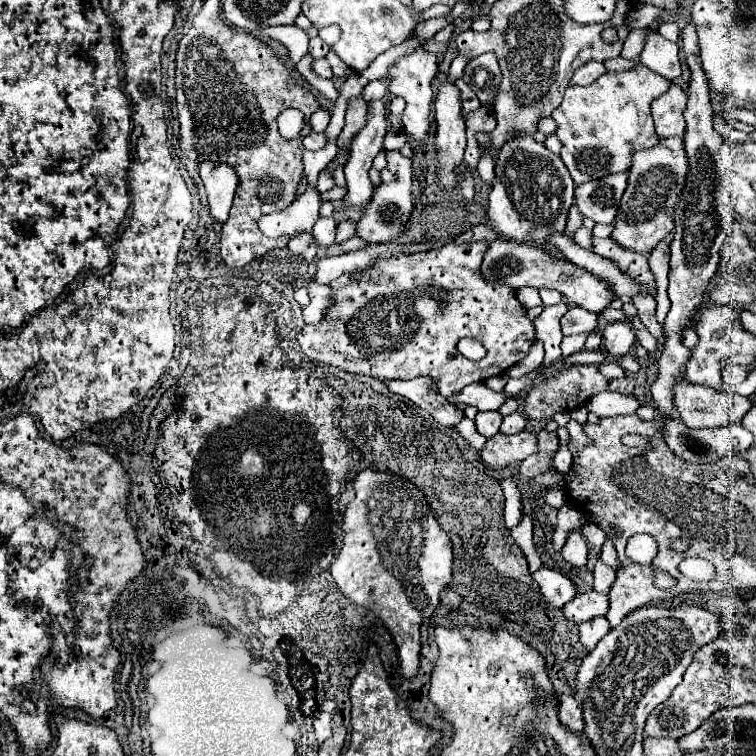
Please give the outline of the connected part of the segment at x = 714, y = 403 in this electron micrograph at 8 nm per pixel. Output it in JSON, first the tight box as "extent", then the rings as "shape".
{"extent":[674,377,752,429],"shape":[[[682,377],[674,385],[674,403],[676,403],[676,409],[678,409],[684,425],[692,427],[692,429],[710,429],[710,427],[740,423],[742,417],[752,407],[748,397],[740,397],[734,393],[726,393],[726,391],[716,391],[716,389],[710,389],[704,385],[688,385],[688,383],[684,383]]]}

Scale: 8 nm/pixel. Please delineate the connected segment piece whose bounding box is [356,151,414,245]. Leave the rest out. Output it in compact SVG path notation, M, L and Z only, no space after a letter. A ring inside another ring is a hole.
M386 151L386 159L388 159L388 169L394 173L394 181L390 183L382 183L373 193L362 219L358 221L358 229L356 235L362 237L366 243L390 243L394 239L398 239L402 235L402 231L406 229L406 223L410 221L410 213L412 213L412 163L410 159L402 157L398 151Z

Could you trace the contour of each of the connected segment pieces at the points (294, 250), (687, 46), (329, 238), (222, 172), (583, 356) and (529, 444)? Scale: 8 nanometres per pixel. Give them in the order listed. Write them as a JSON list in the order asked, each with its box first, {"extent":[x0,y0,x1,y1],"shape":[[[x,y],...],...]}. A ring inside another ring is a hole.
[{"extent":[287,232,313,255],"shape":[[[303,232],[290,239],[287,248],[292,255],[302,255],[308,248],[313,236],[311,233]]]},{"extent":[682,23,698,55],"shape":[[[688,23],[682,31],[682,47],[684,47],[686,55],[692,55],[698,51],[698,33],[692,23]]]},{"extent":[312,217,336,247],"shape":[[[320,217],[312,229],[314,233],[314,239],[320,247],[332,247],[334,245],[334,233],[336,233],[336,221],[334,219],[326,219],[326,217]]]},{"extent":[200,161,238,223],"shape":[[[202,161],[200,163],[200,177],[202,177],[206,193],[208,193],[208,205],[210,205],[212,217],[216,221],[224,223],[228,219],[234,191],[238,187],[236,171],[226,163],[216,165],[212,161]]]},{"extent":[563,350,606,366],"shape":[[[581,350],[577,353],[574,353],[568,357],[563,357],[564,362],[567,366],[571,366],[573,364],[602,364],[606,357],[601,350],[597,351],[588,351],[588,350]]]},{"extent":[480,431,536,469],"shape":[[[520,431],[514,435],[496,433],[486,441],[480,455],[488,465],[502,469],[520,465],[534,451],[536,451],[536,433]]]}]

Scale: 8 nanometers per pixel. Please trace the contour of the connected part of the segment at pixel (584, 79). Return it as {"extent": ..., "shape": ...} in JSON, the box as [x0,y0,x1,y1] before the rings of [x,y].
{"extent":[572,61,608,85],"shape":[[[590,61],[590,63],[584,63],[572,77],[572,83],[574,85],[590,85],[594,83],[600,75],[604,75],[608,69],[604,67],[604,63],[598,63],[598,61]]]}

